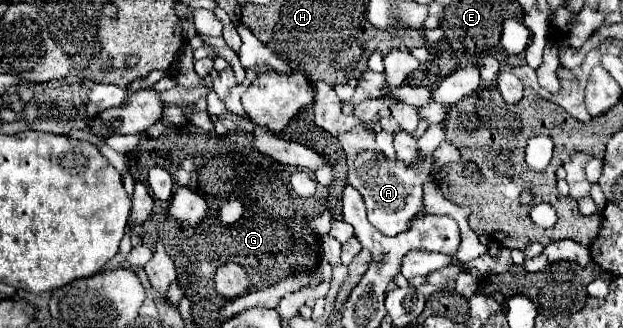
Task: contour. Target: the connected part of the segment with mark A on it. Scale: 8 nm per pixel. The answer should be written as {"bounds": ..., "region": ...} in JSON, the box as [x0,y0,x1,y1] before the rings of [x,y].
{"bounds":[347,142,459,236],"region":[[[441,142],[441,146],[423,160],[421,166],[405,166],[401,162],[391,162],[381,152],[359,150],[355,164],[349,168],[347,182],[359,190],[367,204],[369,222],[383,234],[395,236],[409,228],[409,222],[423,210],[423,184],[431,182],[439,166],[459,160],[459,148],[451,142]]]}

